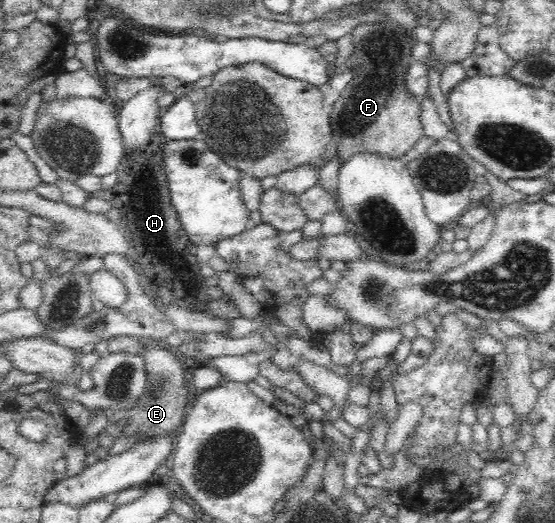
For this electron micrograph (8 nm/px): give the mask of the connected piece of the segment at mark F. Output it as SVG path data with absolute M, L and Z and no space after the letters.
M392 20L360 23L352 29L353 51L348 57L348 59L352 59L352 65L347 68L352 72L352 79L348 81L342 97L334 104L332 117L329 117L333 138L340 142L337 150L342 159L342 165L357 152L364 150L403 159L404 154L411 150L421 138L425 137L424 126L422 126L422 99L410 94L405 83L410 64L414 61L412 48L415 41L416 37L412 34L412 30L407 31L405 27Z

